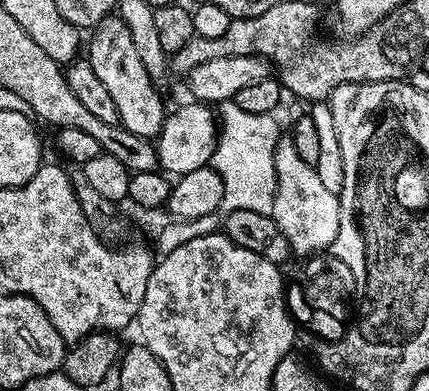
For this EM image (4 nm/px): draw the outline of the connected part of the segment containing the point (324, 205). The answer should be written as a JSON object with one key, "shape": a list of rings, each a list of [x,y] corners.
{"shape":[[[281,135],[280,141],[276,144],[274,166],[276,167],[276,197],[270,214],[278,222],[278,230],[286,234],[286,242],[290,242],[293,253],[323,253],[332,245],[338,234],[339,195],[326,190],[326,185],[319,180],[315,167],[298,158],[298,150],[294,150],[291,135]]]}

